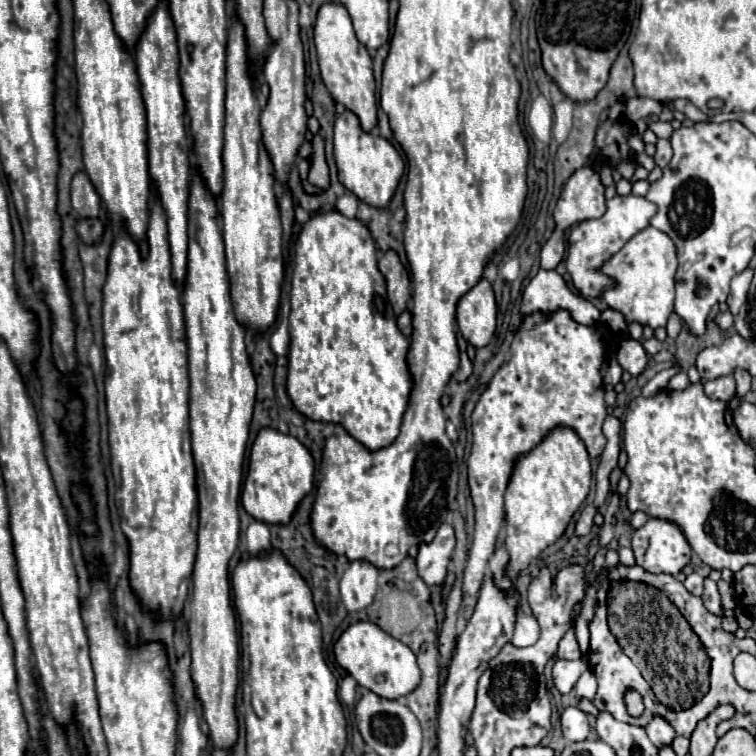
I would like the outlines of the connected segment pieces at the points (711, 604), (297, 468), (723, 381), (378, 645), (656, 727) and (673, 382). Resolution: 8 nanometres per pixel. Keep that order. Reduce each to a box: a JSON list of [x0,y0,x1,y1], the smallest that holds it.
[[702,579,722,615],[242,429,314,523],[704,375,736,403],[334,621,420,699],[646,717,678,749],[668,371,690,391]]

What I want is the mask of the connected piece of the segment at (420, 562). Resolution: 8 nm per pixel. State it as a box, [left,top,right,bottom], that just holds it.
[416,529,456,585]

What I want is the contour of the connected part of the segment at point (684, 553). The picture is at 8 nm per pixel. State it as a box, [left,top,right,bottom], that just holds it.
[632,519,690,575]

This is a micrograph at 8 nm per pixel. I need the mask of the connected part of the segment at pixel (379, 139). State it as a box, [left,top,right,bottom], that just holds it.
[334,111,404,207]

